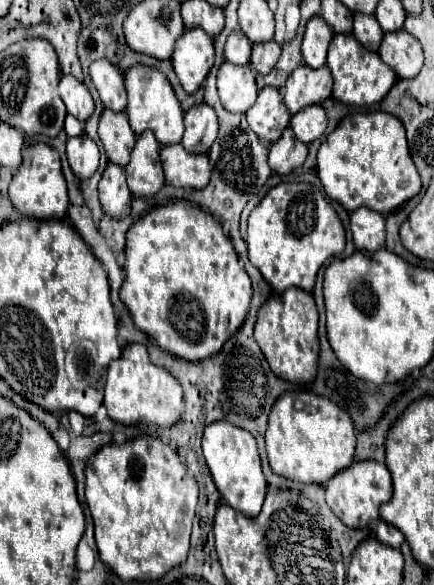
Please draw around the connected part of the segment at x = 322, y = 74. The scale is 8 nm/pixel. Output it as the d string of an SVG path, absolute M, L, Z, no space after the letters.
M299 65L287 79L283 87L283 101L291 113L297 113L301 107L323 103L331 97L333 77L327 65L313 69L309 65Z

